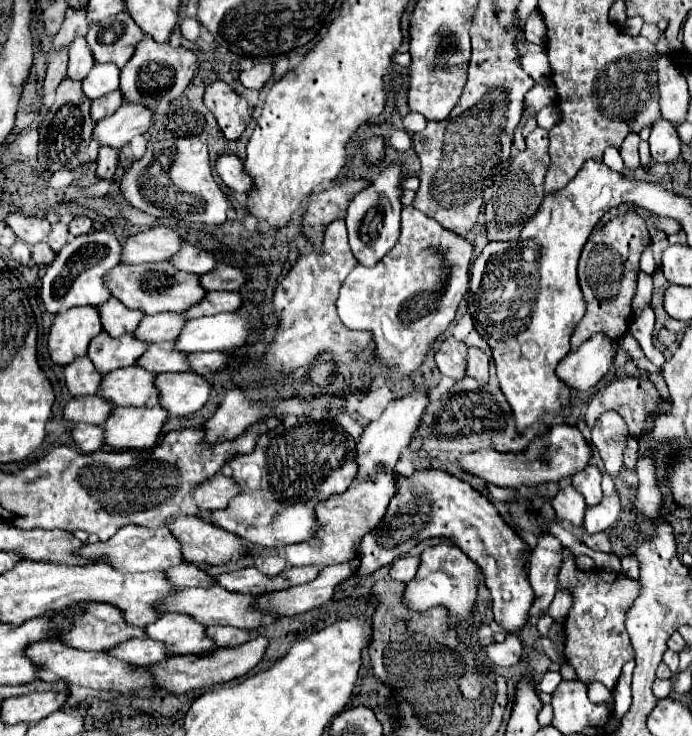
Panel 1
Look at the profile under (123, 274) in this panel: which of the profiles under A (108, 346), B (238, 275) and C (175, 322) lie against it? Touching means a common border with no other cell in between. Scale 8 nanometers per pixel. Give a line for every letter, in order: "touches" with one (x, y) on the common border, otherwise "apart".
A: apart
B: touches (201, 284)
C: touches (164, 311)

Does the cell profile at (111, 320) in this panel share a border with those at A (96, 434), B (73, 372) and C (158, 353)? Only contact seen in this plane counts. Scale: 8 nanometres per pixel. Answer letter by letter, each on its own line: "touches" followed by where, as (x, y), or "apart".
A: apart
B: apart
C: apart

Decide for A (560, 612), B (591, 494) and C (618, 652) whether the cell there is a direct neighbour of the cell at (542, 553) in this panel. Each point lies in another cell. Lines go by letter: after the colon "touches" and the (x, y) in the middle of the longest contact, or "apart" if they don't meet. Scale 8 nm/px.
A: touches (552, 600)
B: apart
C: touches (558, 573)

